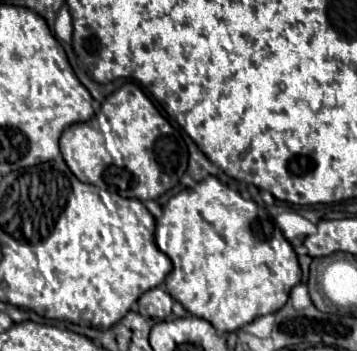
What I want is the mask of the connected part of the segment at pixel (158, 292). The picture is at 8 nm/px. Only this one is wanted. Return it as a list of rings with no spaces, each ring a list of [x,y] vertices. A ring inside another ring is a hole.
[[[154,287],[138,299],[138,313],[146,319],[166,319],[172,313],[172,305],[172,297],[162,287]]]

